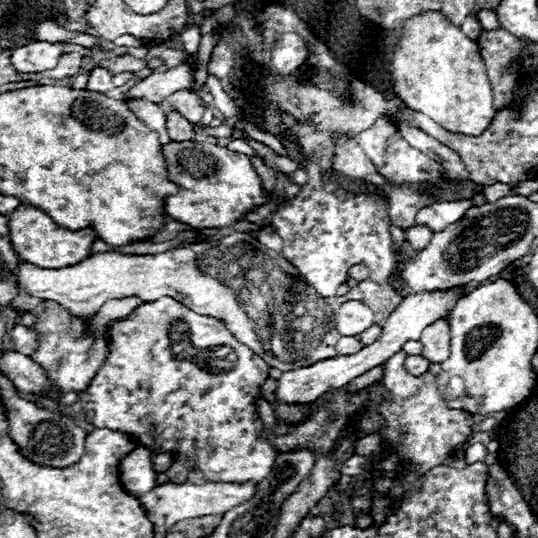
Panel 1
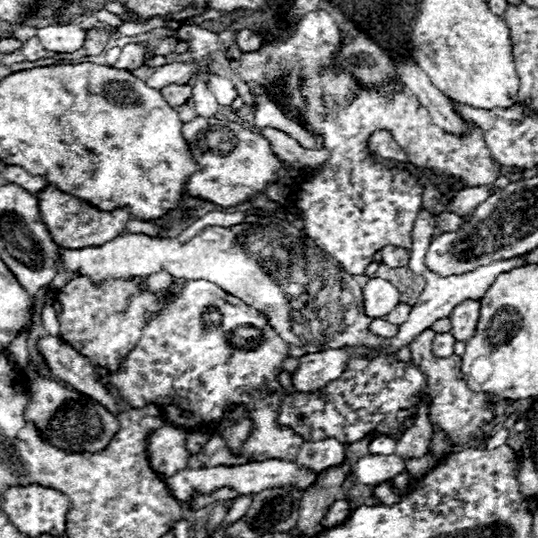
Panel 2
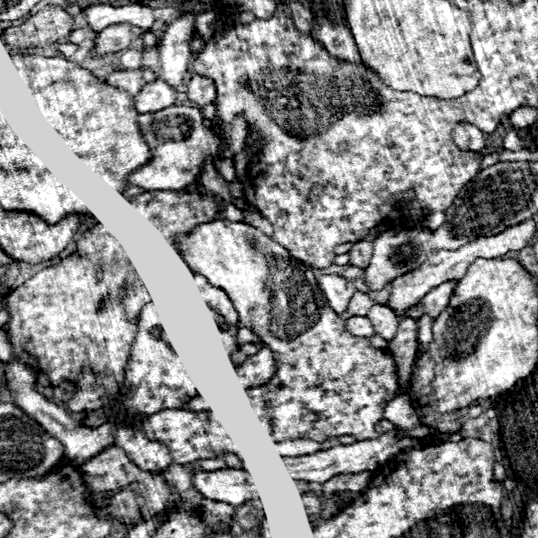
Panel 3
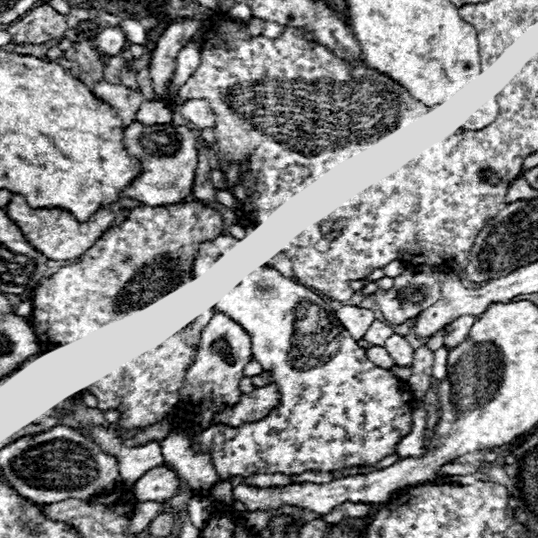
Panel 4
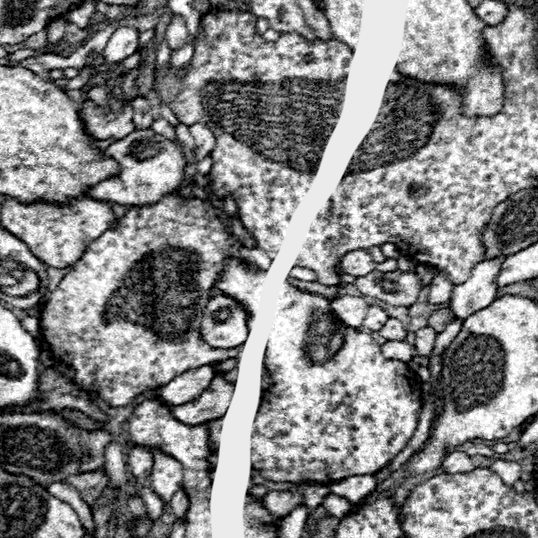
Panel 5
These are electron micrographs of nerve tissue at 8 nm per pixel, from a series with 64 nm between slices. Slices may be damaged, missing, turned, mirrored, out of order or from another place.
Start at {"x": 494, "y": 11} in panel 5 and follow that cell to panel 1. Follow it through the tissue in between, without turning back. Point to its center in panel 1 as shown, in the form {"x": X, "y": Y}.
{"x": 520, "y": 13}

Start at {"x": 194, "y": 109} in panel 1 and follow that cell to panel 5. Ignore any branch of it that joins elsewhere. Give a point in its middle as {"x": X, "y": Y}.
{"x": 205, "y": 140}

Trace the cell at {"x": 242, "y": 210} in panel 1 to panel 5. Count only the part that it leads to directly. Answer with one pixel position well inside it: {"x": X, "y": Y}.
{"x": 153, "y": 167}

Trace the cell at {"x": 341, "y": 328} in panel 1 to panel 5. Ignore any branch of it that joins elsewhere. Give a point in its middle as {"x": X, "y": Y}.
{"x": 352, "y": 311}

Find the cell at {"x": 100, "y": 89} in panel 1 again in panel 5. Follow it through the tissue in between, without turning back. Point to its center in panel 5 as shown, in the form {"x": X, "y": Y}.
{"x": 125, "y": 43}

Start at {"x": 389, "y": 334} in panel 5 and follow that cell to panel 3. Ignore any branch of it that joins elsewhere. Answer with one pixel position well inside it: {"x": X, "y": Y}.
{"x": 385, "y": 322}

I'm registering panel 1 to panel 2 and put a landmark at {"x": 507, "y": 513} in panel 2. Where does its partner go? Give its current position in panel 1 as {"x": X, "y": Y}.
{"x": 481, "y": 531}

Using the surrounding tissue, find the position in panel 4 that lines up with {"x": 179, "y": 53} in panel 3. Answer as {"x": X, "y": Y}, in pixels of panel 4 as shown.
{"x": 170, "y": 70}

